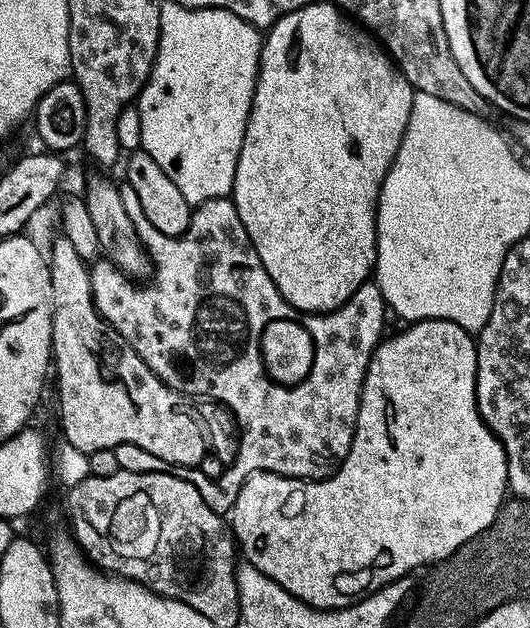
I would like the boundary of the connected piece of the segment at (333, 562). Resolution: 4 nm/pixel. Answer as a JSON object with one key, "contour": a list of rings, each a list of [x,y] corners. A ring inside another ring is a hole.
{"contour":[[[458,321],[416,322],[408,325],[406,329],[404,334],[399,334],[396,338],[388,337],[371,357],[367,378],[363,381],[365,414],[359,414],[359,426],[355,429],[353,448],[333,477],[326,478],[324,482],[312,482],[282,478],[279,474],[255,474],[241,488],[235,507],[229,515],[229,525],[238,549],[242,557],[243,554],[247,557],[244,559],[249,565],[269,576],[269,580],[281,584],[285,592],[289,592],[294,598],[299,598],[306,606],[315,610],[344,610],[362,599],[370,598],[379,590],[414,575],[414,570],[419,570],[422,566],[431,568],[451,558],[465,544],[469,544],[469,540],[473,540],[494,524],[499,511],[509,498],[507,453],[499,443],[498,436],[487,427],[487,423],[479,415],[479,401],[475,395],[475,373],[479,355],[476,339],[465,328],[461,328]]]}

